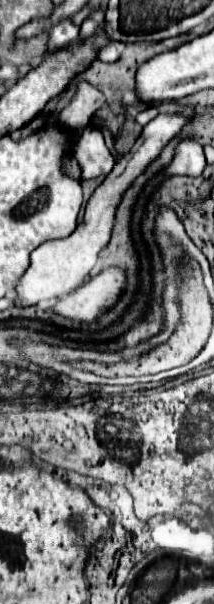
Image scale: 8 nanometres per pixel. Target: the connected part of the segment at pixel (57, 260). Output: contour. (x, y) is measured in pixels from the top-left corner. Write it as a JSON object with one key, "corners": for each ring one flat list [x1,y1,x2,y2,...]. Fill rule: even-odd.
{"corners":[[160,113,156,119,152,119,144,127,142,135,136,139,130,153,124,157,116,157,114,169,106,175,102,185,88,199,84,221,76,227,76,231,66,239,46,241,38,249,32,251,30,267,26,269,26,273,20,277,20,283,16,285,16,307,32,307,42,301,46,303,46,301,52,301,54,297,66,295,66,293,74,291,80,285,80,281,84,281,92,273,96,259,98,259,98,251,102,247,106,247,110,241,116,209,118,209,126,189,154,159,158,159,164,145,168,145,182,131,182,127,188,125,190,121,192,121,192,117,184,115,184,113]]}

